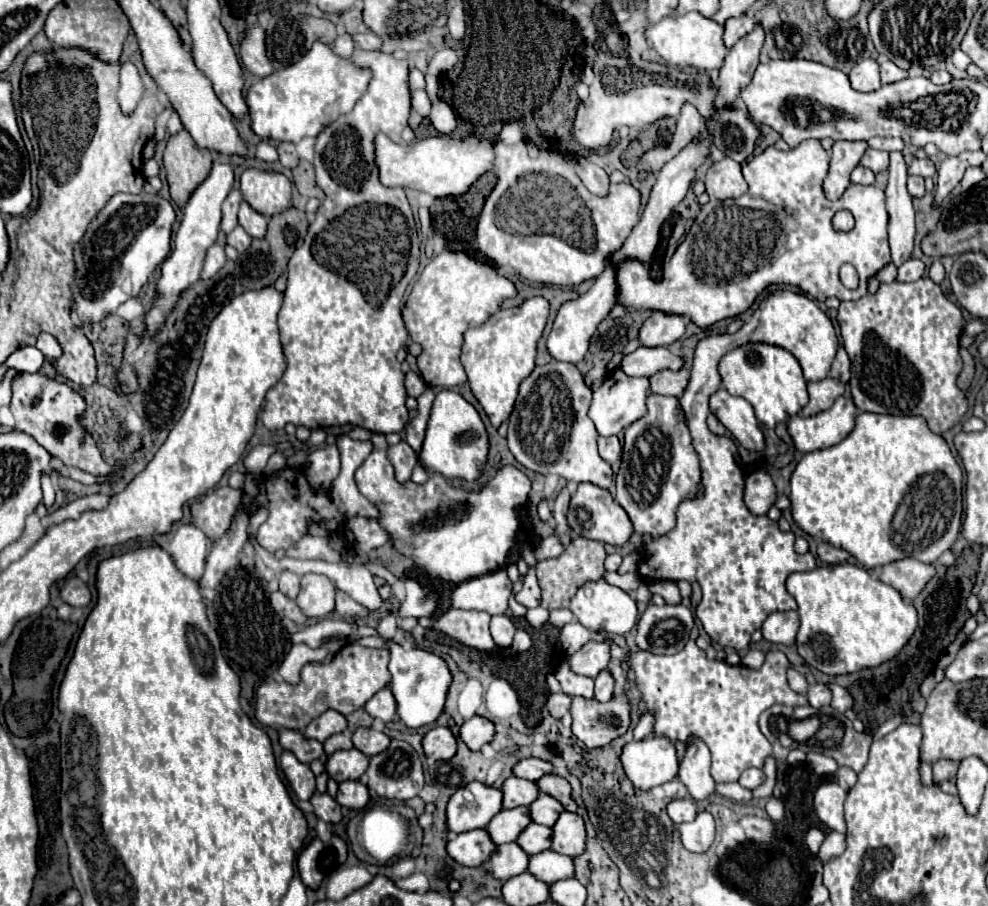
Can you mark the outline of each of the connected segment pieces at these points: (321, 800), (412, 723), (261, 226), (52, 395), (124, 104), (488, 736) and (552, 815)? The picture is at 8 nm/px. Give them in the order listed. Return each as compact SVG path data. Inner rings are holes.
M325 792L325 794L315 794L315 796L311 798L311 804L313 804L313 808L315 808L315 814L317 814L321 820L325 820L327 824L337 824L337 822L341 822L341 818L343 818L343 814L341 814L341 804L339 804L335 798L331 798L327 792Z
M385 640L385 642L389 644L389 652L391 652L389 672L391 672L393 680L389 686L391 686L395 700L397 700L399 720L405 722L409 728L421 728L425 724L435 722L439 718L439 714L443 712L447 690L453 680L447 662L441 656L421 650L421 648L405 650L395 640Z
M245 200L241 202L241 208L239 208L239 224L253 238L261 238L267 232L267 220L265 220L265 216L259 214L257 210L253 210Z
M19 374L13 380L11 412L15 416L15 430L35 438L51 456L59 458L65 466L75 466L91 474L109 474L115 468L123 468L123 464L109 466L101 458L101 452L95 448L95 440L87 436L77 422L77 416L83 410L85 400L63 382L55 382L39 374Z
M123 64L121 66L121 86L119 86L119 106L123 108L125 114L131 114L137 102L143 96L143 84L139 78L139 72L133 64Z
M473 716L461 726L461 738L471 750L481 750L483 744L491 742L495 736L495 726L483 716Z
M541 792L539 798L529 806L529 810L531 810L531 820L533 820L533 822L543 824L543 826L553 826L553 824L557 822L559 814L561 814L565 808L563 808L563 804L561 804L557 798Z

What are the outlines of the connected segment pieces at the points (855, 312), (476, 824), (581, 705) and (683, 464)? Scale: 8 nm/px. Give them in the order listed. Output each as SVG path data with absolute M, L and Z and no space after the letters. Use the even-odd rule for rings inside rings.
M921 278L911 284L897 280L891 284L881 284L877 294L865 294L855 302L841 302L837 320L841 338L845 340L843 348L847 350L853 366L849 386L859 412L923 416L935 434L943 434L963 420L969 404L965 394L957 388L957 376L963 368L959 338L965 328L965 318L959 306L945 298L939 284L931 278Z
M469 782L465 788L459 788L447 804L447 826L451 832L461 834L475 828L487 828L491 818L503 810L503 792L499 788L485 786L481 782Z
M613 662L611 670L613 670L613 678L615 678L615 696L609 702L599 702L595 698L587 700L583 696L575 696L573 704L571 704L571 716L573 716L571 730L587 748L603 748L603 746L611 744L615 738L623 736L631 724L631 704L625 694L625 688L623 688L627 682L627 676L623 674L621 664L617 664L617 662Z
M649 394L647 416L625 428L625 444L619 472L615 476L615 500L629 514L635 532L641 536L665 536L677 526L677 508L683 500L703 494L699 456L691 442L685 412L679 398Z

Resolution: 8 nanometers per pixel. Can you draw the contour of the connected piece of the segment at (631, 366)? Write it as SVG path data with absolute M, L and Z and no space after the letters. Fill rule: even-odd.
M639 346L635 352L623 356L623 360L617 364L619 370L623 370L627 376L653 376L659 370L671 368L677 370L681 368L683 358L673 356L667 348L657 346L657 348L647 348Z

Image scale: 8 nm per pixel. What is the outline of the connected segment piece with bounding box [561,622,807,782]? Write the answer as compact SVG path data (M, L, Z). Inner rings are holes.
M571 622L561 630L561 646L567 654L573 654L569 658L573 672L583 674L583 676L591 676L595 678L597 672L605 670L611 656L619 658L619 660L627 660L629 668L633 668L633 678L637 684L637 690L643 694L645 704L649 708L649 712L655 714L655 734L663 734L669 740L681 740L685 742L689 736L699 736L711 750L711 776L715 778L715 782L731 782L731 780L739 780L741 772L755 766L755 768L763 768L763 760L771 754L771 744L769 740L765 740L765 736L759 730L759 714L767 708L771 708L775 702L777 704L787 704L787 706L805 706L807 698L793 692L787 684L787 668L789 668L789 660L785 658L783 652L769 652L765 658L765 664L759 670L751 670L747 666L731 666L727 662L721 660L707 660L705 652L693 642L689 640L687 646L673 654L673 656L657 656L651 652L635 652L635 654L625 654L619 646L615 646L611 640L607 642L595 642L595 640L609 640L603 634L593 634L589 632L585 626L581 626L579 622Z

